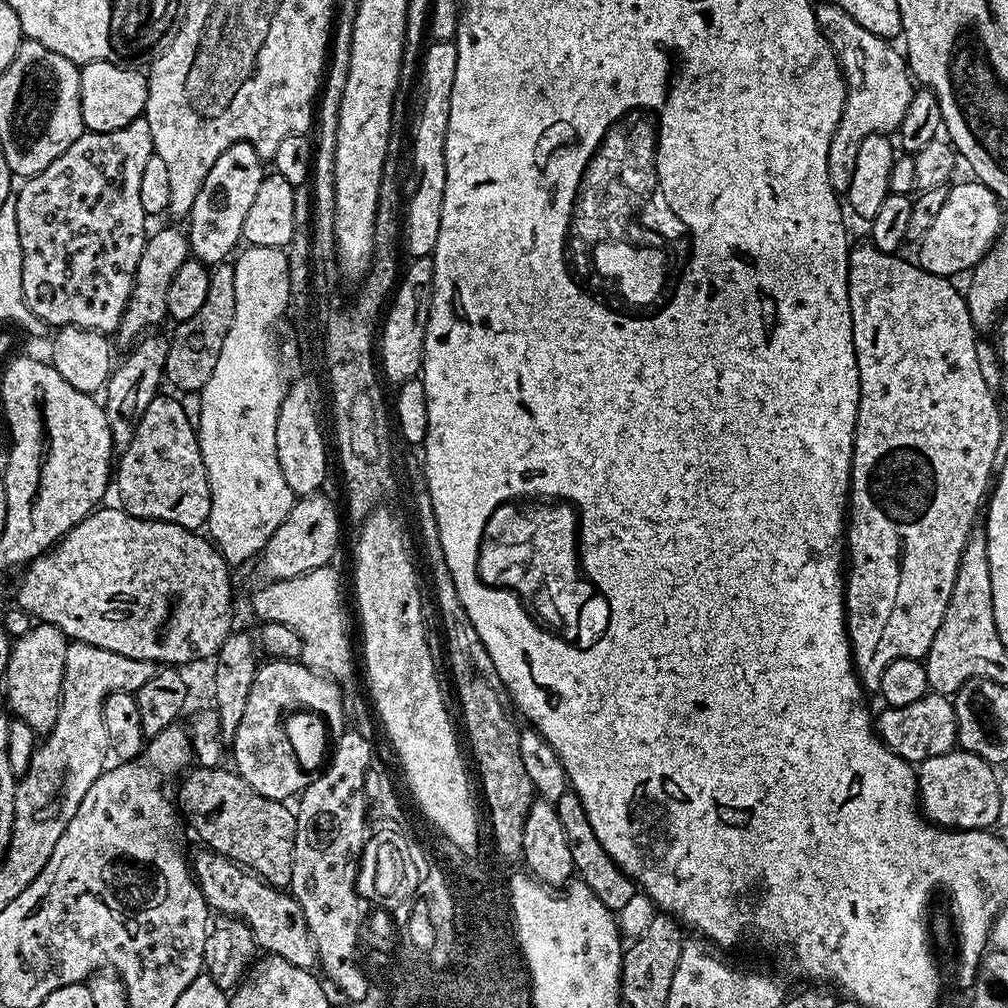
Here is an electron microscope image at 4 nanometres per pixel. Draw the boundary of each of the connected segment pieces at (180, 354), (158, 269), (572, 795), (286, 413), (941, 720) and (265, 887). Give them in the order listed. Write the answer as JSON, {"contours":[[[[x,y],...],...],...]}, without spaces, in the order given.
{"contours":[[[[225,262],[215,265],[210,271],[210,291],[206,294],[206,303],[193,316],[175,325],[176,329],[168,340],[164,380],[180,388],[181,393],[199,392],[201,388],[204,388],[206,382],[210,382],[210,374],[214,374],[214,365],[218,363],[218,354],[222,351],[222,342],[230,330],[230,322],[234,322],[234,263]]],[[[183,227],[160,228],[149,235],[144,242],[142,258],[138,258],[134,286],[126,310],[122,314],[122,322],[114,333],[115,339],[120,339],[122,343],[128,344],[127,346],[135,345],[151,329],[148,328],[151,324],[160,324],[166,320],[168,316],[166,294],[169,293],[170,284],[174,282],[174,276],[181,269],[182,262],[186,262],[189,258],[188,234]]],[[[571,790],[562,794],[562,798],[558,798],[556,803],[556,813],[562,821],[566,842],[570,842],[570,858],[575,875],[583,884],[590,886],[590,894],[594,894],[594,898],[598,898],[602,906],[606,906],[613,914],[620,913],[622,906],[628,905],[630,898],[636,895],[638,886],[620,869],[618,862],[614,862],[614,858],[606,854],[602,842],[598,842],[594,826],[590,826],[590,818],[586,818],[586,806],[582,806],[582,798],[578,798],[578,794]]],[[[299,382],[285,391],[284,401],[278,412],[276,453],[278,466],[282,466],[282,478],[297,497],[319,493],[328,476],[328,456],[324,453],[324,436],[320,433],[320,417],[314,406],[306,402],[306,391]]],[[[930,690],[918,698],[918,702],[910,702],[910,706],[885,707],[883,711],[881,716],[875,717],[875,731],[888,749],[913,766],[919,766],[926,758],[938,758],[938,754],[946,754],[957,747],[956,705],[949,697]]],[[[200,850],[190,867],[209,909],[221,917],[235,917],[248,926],[256,939],[257,949],[270,956],[286,958],[286,962],[294,962],[294,966],[309,970],[317,967],[316,944],[312,940],[302,906],[298,906],[291,891],[275,888],[243,864],[235,864],[211,850]]]]}

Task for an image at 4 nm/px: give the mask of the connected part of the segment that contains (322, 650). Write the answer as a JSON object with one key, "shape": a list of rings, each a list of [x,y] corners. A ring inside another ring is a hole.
{"shape":[[[335,567],[308,572],[293,580],[274,580],[260,586],[252,596],[252,608],[264,622],[282,622],[298,634],[302,642],[300,660],[333,681],[345,682],[352,676],[352,640],[348,637],[348,620],[344,617],[344,600],[340,597],[340,580]]]}

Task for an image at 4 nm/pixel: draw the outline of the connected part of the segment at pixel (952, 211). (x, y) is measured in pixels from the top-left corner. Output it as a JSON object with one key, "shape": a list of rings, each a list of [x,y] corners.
{"shape":[[[979,182],[971,183],[953,183],[948,188],[948,197],[946,202],[942,202],[942,210],[934,217],[930,230],[926,230],[926,234],[918,242],[918,263],[930,274],[956,278],[959,272],[971,273],[977,262],[992,249],[996,237],[1002,231],[1000,201],[986,185]]]}

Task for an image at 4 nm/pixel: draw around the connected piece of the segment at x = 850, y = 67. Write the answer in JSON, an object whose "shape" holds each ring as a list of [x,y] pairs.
{"shape":[[[834,2],[817,3],[815,10],[818,26],[844,71],[846,102],[842,106],[842,118],[838,118],[838,126],[834,130],[834,138],[830,138],[830,154],[826,154],[830,186],[836,193],[844,194],[854,175],[854,162],[858,158],[862,138],[879,132],[892,134],[899,129],[906,106],[910,106],[912,101],[914,77],[895,43],[882,39],[878,34],[870,34],[866,26],[858,26],[858,22],[854,22],[854,18],[850,18],[850,14]]]}

